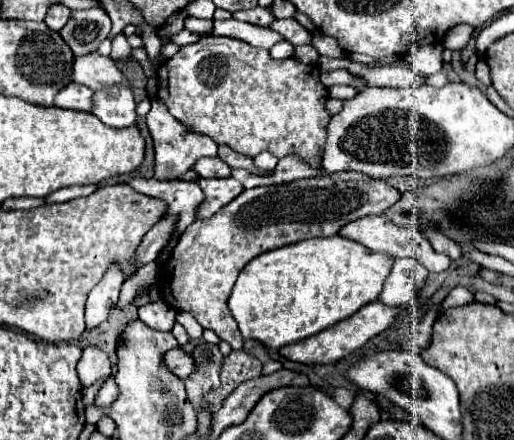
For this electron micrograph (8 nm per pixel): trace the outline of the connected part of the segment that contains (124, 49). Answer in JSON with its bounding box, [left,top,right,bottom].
[109,34,133,62]

